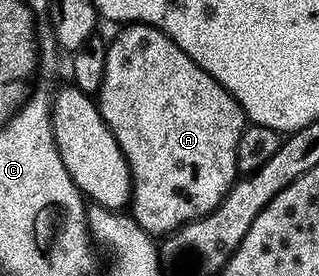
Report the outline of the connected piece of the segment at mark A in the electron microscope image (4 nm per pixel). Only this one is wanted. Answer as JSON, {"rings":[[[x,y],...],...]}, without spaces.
{"rings":[[[133,22],[125,25],[116,34],[116,39],[109,44],[108,50],[103,51],[104,55],[104,78],[101,80],[98,91],[98,105],[100,114],[106,120],[112,135],[118,140],[120,151],[128,162],[128,170],[132,174],[132,196],[130,199],[130,213],[136,219],[136,223],[150,235],[167,236],[183,227],[185,224],[191,224],[198,218],[205,217],[212,213],[213,210],[220,209],[220,203],[228,197],[234,183],[238,178],[238,155],[240,152],[240,138],[244,135],[246,129],[246,119],[244,110],[234,100],[234,96],[214,76],[207,74],[170,36],[166,36],[158,28],[146,25],[145,22]]]}

